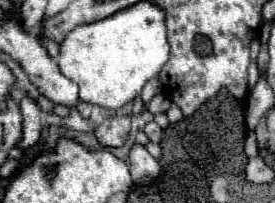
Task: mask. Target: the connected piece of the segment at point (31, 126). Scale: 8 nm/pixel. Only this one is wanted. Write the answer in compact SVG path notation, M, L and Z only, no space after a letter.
M23 97L19 103L19 109L23 115L23 135L17 147L31 147L39 141L39 135L41 135L41 109L31 97Z

